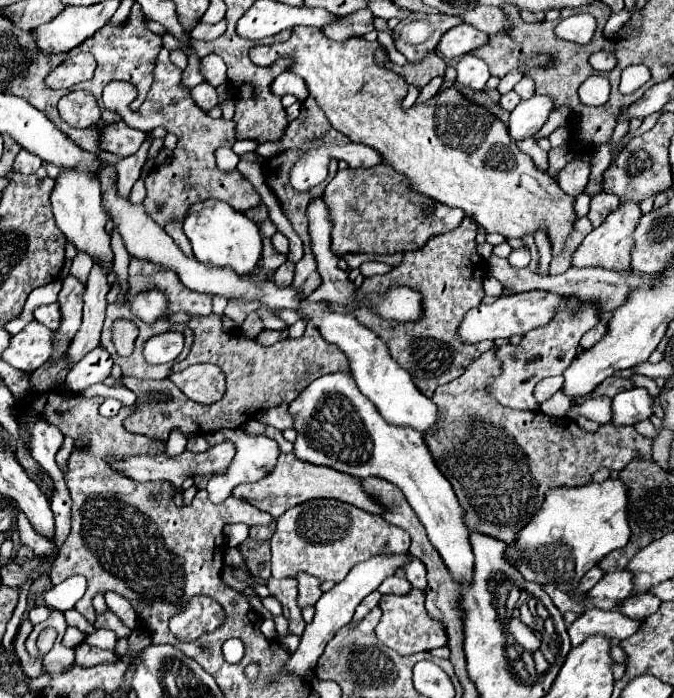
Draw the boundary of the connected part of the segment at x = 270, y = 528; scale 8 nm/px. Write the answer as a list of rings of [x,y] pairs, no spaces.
[[[275,521],[271,525],[265,525],[265,527],[251,527],[249,529],[249,539],[253,541],[269,541],[275,533]]]

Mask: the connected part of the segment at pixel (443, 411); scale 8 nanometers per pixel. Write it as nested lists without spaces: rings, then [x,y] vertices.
[[[491,349],[483,353],[483,357],[473,361],[461,377],[435,389],[433,403],[439,409],[439,421],[435,423],[435,429],[425,435],[425,443],[435,459],[435,465],[439,465],[439,471],[449,479],[461,507],[467,511],[465,523],[471,531],[481,531],[483,535],[513,543],[515,533],[521,529],[521,525],[525,527],[533,513],[541,507],[547,489],[585,485],[591,481],[591,475],[597,469],[605,467],[609,471],[621,471],[633,457],[651,461],[653,439],[639,435],[633,427],[607,423],[601,425],[595,433],[589,433],[569,417],[553,419],[543,415],[541,411],[515,411],[509,407],[501,407],[485,391],[485,383],[499,373],[501,363],[495,357],[495,349]]]

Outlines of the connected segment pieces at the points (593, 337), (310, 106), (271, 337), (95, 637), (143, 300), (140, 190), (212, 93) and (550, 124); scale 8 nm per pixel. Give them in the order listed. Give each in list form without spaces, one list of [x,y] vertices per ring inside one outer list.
[[[599,321],[599,325],[595,327],[595,329],[591,329],[585,337],[582,337],[580,341],[580,348],[588,349],[592,347],[603,335],[605,335],[605,331],[607,331],[607,325],[605,325],[605,321]]]
[[[307,97],[301,103],[299,117],[285,129],[283,137],[279,141],[259,145],[257,153],[263,155],[265,159],[269,159],[275,153],[285,151],[285,149],[301,149],[303,143],[311,143],[313,139],[321,139],[321,135],[327,133],[331,128],[325,113],[319,109],[315,99]]]
[[[285,327],[285,329],[281,329],[281,331],[261,331],[259,335],[257,335],[257,341],[261,343],[261,345],[265,345],[265,347],[269,347],[269,345],[273,345],[273,343],[277,343],[279,339],[285,339],[289,335],[289,327]]]
[[[97,629],[97,631],[93,631],[91,635],[87,635],[85,637],[85,641],[89,643],[89,645],[97,645],[97,647],[101,647],[101,649],[115,649],[115,643],[117,643],[117,635],[113,633],[113,631],[105,631],[105,629]]]
[[[149,289],[131,301],[131,311],[147,325],[153,325],[167,315],[167,299],[159,289]]]
[[[147,167],[146,173],[143,173],[141,177],[139,178],[139,180],[133,186],[131,190],[131,194],[130,194],[130,201],[132,203],[139,204],[144,201],[146,196],[144,180],[150,171],[151,171],[151,168]]]
[[[201,83],[197,87],[191,89],[191,99],[195,101],[195,105],[199,105],[203,111],[213,109],[219,101],[217,101],[217,91],[209,85],[209,83]]]
[[[567,107],[555,109],[555,111],[551,113],[551,117],[547,119],[547,123],[541,127],[541,131],[539,131],[533,139],[539,141],[539,139],[543,139],[543,137],[549,137],[557,127],[565,127],[565,125],[569,125],[569,115],[571,115],[571,111],[569,111]]]

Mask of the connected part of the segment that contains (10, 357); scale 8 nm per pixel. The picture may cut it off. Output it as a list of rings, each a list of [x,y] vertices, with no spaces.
[[[31,321],[23,331],[11,337],[11,343],[1,353],[1,359],[25,373],[33,373],[51,357],[51,351],[53,331],[37,321]]]

